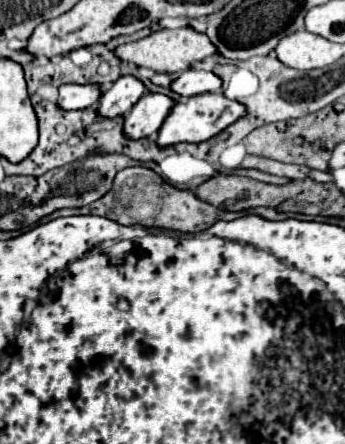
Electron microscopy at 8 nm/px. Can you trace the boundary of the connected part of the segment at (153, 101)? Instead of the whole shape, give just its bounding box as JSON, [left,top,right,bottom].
[124,93,174,139]

